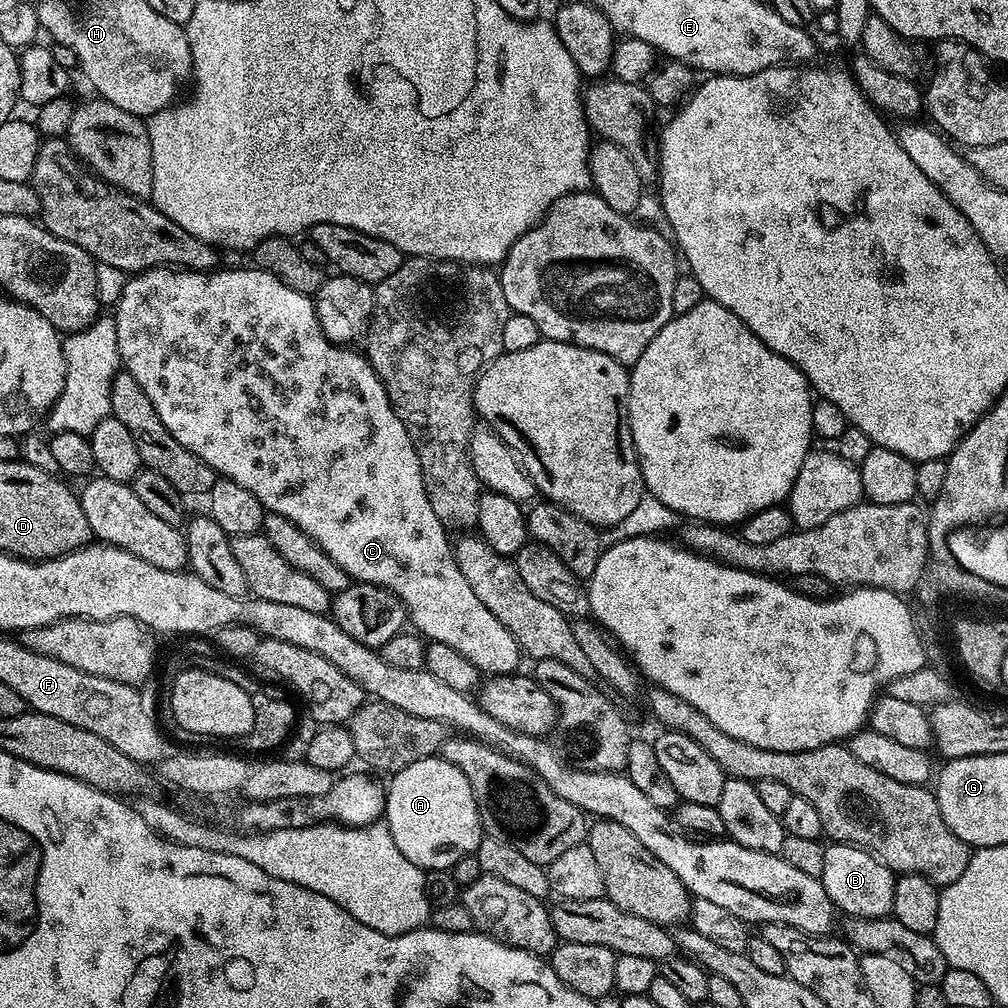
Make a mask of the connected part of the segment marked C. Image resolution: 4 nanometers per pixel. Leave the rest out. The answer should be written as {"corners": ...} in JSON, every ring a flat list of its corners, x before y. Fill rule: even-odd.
{"corners":[[255,266,248,268,228,268,225,272,213,270,211,272,189,272,178,268,147,268,145,272,138,272,128,276,126,286,122,290,120,299,115,301,114,319,117,326,117,348,120,355,120,363,123,371,129,372,146,390,146,398,154,406,158,418,162,418,162,426,182,442,206,466,210,466,216,472,217,477,238,482,238,486,250,490,254,498,267,511,282,514,282,518,290,518,298,530,302,530,313,540,318,547,346,574,351,576,353,581,361,584,373,584,390,590,404,604,404,610,411,627,421,637,429,641,437,640,453,650,458,650,482,674,488,676,506,676,517,671,516,668,522,661,522,653,514,634,478,602,478,594,462,578,462,570,458,570,458,562,454,555,454,544,448,536,449,529,434,514,434,506,430,506,430,498,426,494,424,475,420,459,416,453,416,447,412,445,410,434,406,426,398,418,398,414,392,409,390,398,382,386,376,371,372,369,367,355,355,352,352,346,335,344,328,341,319,325,316,306,311,296,298,294,298,290,290,290,286,282,278,282,274,274]]}

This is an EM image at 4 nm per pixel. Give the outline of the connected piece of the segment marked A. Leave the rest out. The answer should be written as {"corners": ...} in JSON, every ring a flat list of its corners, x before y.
{"corners":[[439,755,428,756,395,773,391,780,392,785,386,788,384,816,398,850,414,866,451,870,458,858,475,853,482,835,480,815,470,782,458,766,450,766]]}

